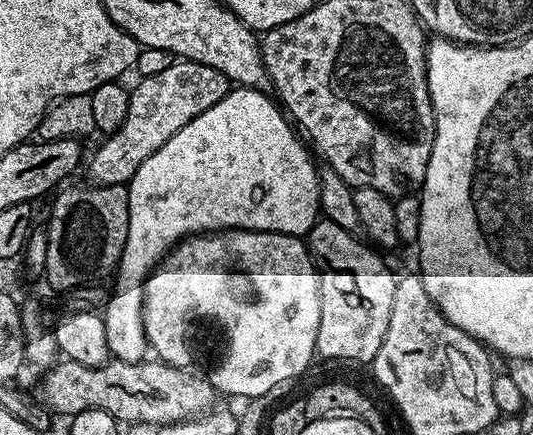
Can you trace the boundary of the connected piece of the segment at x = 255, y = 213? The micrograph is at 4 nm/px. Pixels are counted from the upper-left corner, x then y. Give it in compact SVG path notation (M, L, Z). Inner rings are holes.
M234 86L218 103L211 105L211 109L199 113L199 117L183 125L179 133L155 149L155 153L151 153L151 157L147 157L147 161L143 161L130 177L127 184L129 224L125 248L115 272L117 292L110 297L109 304L103 310L107 345L113 359L140 363L146 358L150 345L143 321L145 281L178 243L202 233L232 230L279 231L283 235L305 237L319 222L318 164L313 163L310 148L303 142L286 112L269 97L266 92L255 88Z

